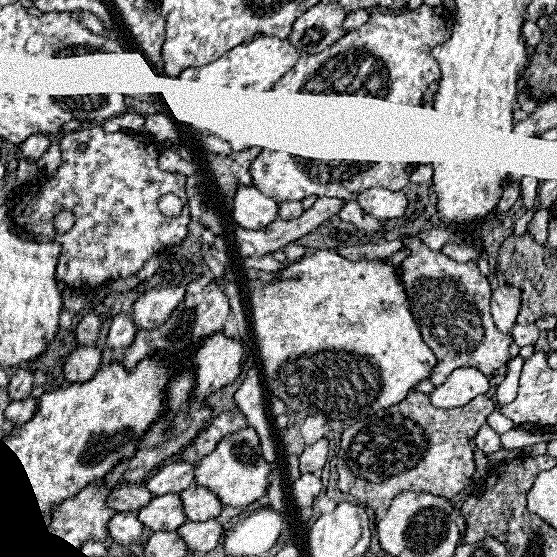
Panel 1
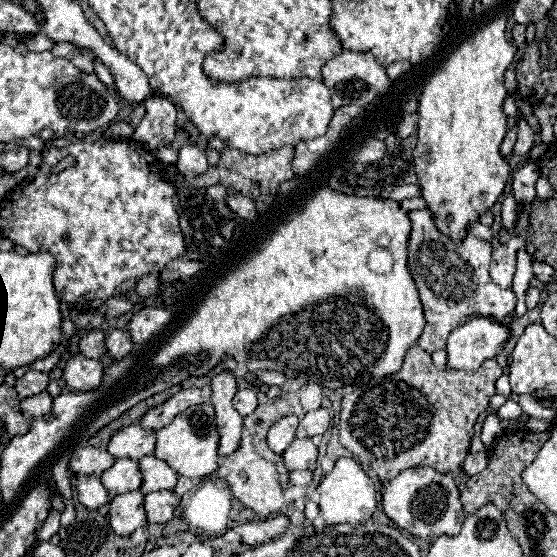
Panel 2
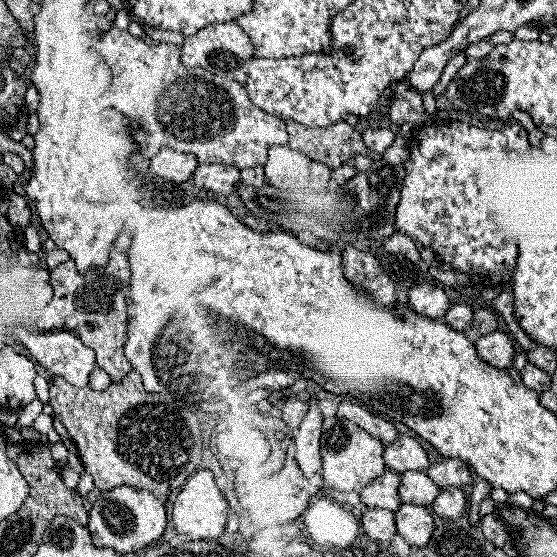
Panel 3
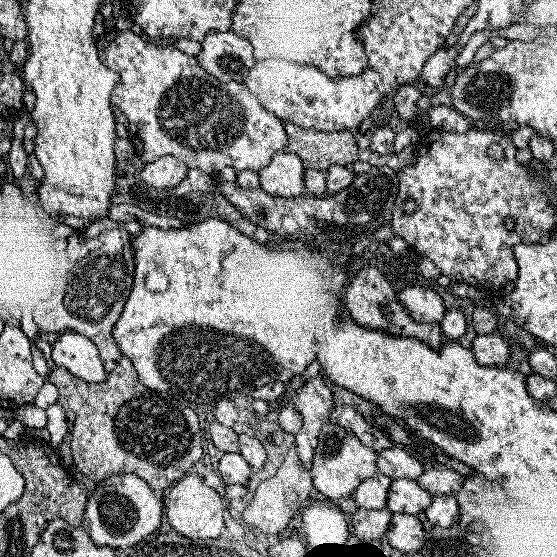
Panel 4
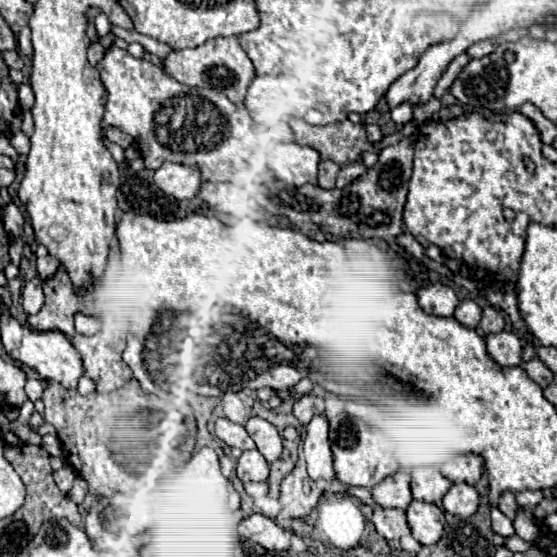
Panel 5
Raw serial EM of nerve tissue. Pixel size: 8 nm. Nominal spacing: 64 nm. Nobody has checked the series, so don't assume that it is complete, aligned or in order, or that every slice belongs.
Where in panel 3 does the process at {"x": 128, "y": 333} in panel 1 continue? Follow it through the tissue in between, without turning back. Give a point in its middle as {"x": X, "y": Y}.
{"x": 460, "y": 318}

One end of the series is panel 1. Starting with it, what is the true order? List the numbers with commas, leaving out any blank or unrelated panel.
1, 4, 2, 3, 5

